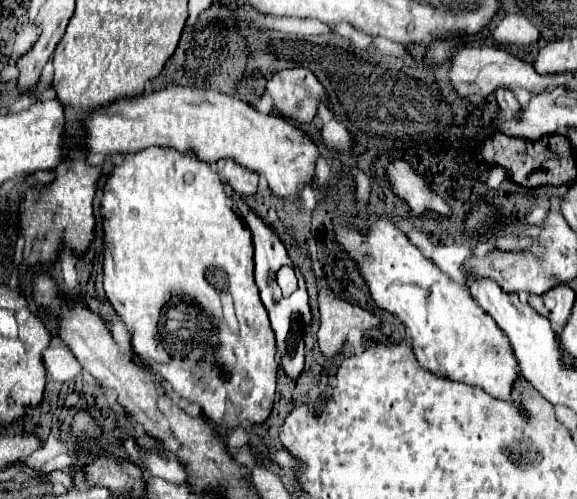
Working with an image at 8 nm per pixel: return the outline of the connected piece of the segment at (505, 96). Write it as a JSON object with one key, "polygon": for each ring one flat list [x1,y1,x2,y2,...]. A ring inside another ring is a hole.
{"polygon":[[499,89,495,95,497,95,497,103,499,103,501,111,509,111,509,113,513,113,515,117,519,115,521,105,519,105,519,101,515,99,515,95,513,95,511,91,507,91,507,89]]}

